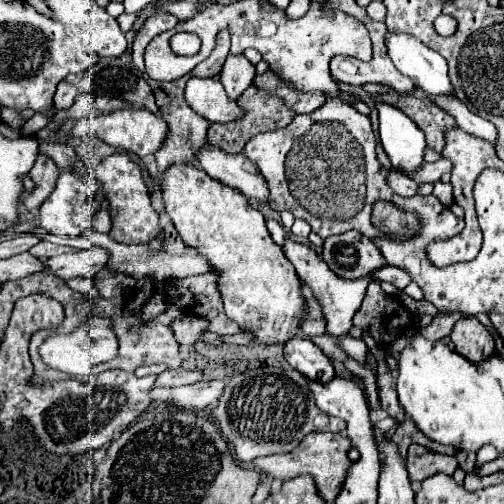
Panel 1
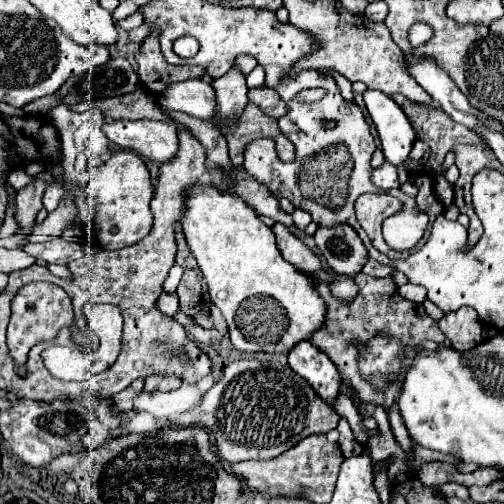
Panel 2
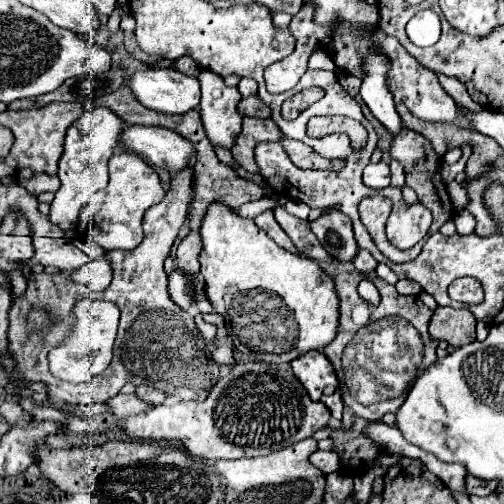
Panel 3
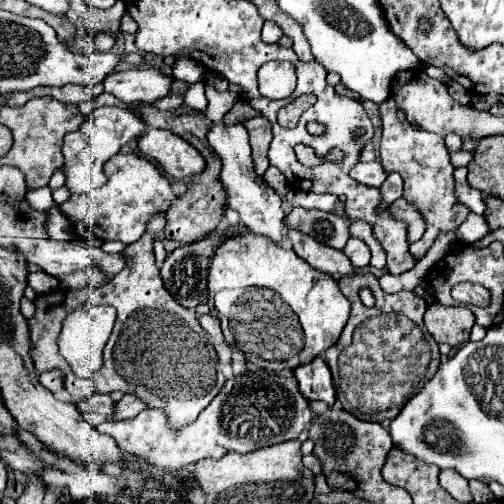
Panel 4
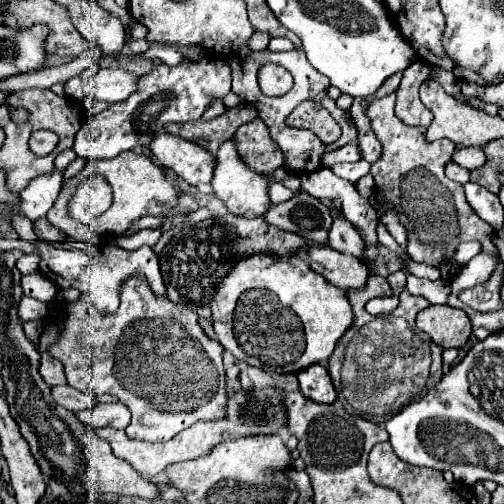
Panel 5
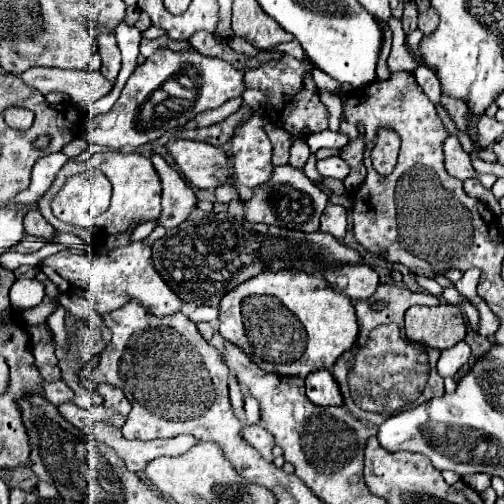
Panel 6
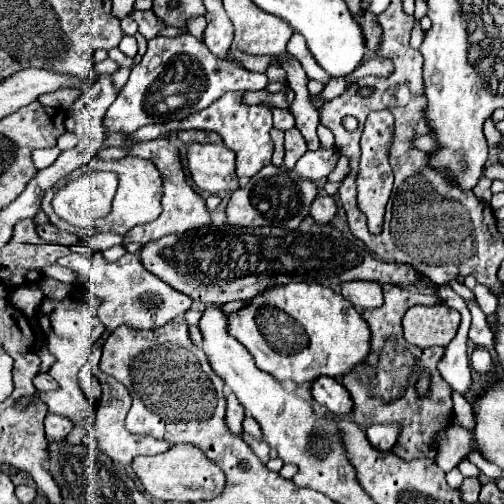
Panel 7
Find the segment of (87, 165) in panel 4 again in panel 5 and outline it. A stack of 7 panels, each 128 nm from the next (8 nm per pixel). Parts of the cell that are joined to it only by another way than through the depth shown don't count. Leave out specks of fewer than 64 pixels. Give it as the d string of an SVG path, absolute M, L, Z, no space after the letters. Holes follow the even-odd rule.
M204 57L200 62L186 62L186 64L178 64L178 66L166 66L166 64L158 64L154 68L154 72L144 76L144 88L140 88L140 92L134 92L128 100L120 102L120 104L112 104L108 110L96 114L96 116L88 116L82 122L82 128L76 134L74 146L72 150L82 156L86 162L90 160L102 160L102 158L114 158L124 150L132 150L136 146L148 146L152 138L156 138L158 134L164 132L164 126L170 122L190 122L190 120L198 120L204 110L208 108L212 98L224 98L230 92L230 72L228 66L220 60L209 60Z

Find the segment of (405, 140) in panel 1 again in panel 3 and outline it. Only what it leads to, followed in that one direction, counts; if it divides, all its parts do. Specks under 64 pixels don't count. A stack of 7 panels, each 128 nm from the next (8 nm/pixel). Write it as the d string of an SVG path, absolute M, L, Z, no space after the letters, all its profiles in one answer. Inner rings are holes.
M370 48L368 56L364 58L364 80L360 96L364 104L370 108L372 116L386 128L386 132L396 136L404 126L394 108L392 94L384 84L386 72L388 72L388 60L384 60L384 56L376 48Z

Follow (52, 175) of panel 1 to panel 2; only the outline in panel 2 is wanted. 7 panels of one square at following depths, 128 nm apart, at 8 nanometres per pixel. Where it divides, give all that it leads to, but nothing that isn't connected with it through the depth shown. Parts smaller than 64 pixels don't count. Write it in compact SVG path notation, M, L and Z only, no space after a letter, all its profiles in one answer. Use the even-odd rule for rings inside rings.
M34 178L26 188L18 190L16 194L16 220L20 224L20 234L28 234L34 226L36 214L44 208L42 206L42 194L46 190L46 182L40 178Z

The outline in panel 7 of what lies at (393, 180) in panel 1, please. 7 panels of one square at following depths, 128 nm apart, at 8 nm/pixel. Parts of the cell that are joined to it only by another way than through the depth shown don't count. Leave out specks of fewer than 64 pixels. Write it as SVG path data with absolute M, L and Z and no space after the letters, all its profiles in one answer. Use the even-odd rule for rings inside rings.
M336 148L330 150L316 150L316 152L306 152L298 164L296 164L296 174L308 180L320 180L328 178L328 174L334 170L340 154Z

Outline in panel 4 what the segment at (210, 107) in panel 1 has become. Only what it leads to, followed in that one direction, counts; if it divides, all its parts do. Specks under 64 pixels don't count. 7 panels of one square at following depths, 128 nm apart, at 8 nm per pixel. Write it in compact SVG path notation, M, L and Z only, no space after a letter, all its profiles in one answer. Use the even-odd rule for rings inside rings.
M132 68L110 74L102 84L122 102L154 104L172 92L172 80L158 68ZM196 82L196 84L188 86L188 90L184 94L184 104L190 106L190 108L198 108L198 110L206 108L206 96L204 96L202 82Z

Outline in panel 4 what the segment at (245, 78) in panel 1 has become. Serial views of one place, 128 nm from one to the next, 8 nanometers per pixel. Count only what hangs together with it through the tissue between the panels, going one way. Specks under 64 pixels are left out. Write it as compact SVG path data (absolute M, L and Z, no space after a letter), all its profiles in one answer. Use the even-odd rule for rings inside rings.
M206 74L202 76L204 88L206 88L206 98L208 106L204 110L206 118L210 118L210 130L206 134L208 144L218 152L222 158L222 184L226 186L228 192L228 206L234 208L240 214L242 224L254 232L254 234L264 234L272 238L274 242L282 240L284 234L284 212L282 212L282 198L260 178L252 172L252 156L250 156L250 144L248 144L248 132L242 124L224 124L224 114L234 106L238 96L230 90L218 92L214 86L206 84Z

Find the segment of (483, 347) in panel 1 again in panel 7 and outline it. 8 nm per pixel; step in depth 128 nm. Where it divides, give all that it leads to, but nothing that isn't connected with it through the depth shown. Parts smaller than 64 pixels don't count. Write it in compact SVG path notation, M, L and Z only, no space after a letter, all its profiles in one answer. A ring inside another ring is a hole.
M446 304L412 306L402 320L404 338L418 348L446 346L458 332L460 314Z

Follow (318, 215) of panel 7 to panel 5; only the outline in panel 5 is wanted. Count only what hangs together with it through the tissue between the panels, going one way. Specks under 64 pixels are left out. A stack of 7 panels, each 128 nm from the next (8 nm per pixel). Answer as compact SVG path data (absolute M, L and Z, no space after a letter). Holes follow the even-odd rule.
M344 218L334 220L332 230L330 230L330 246L342 254L350 254L360 260L362 260L362 254L366 248L366 244L360 238L360 234L356 232L356 228L350 222L346 222Z

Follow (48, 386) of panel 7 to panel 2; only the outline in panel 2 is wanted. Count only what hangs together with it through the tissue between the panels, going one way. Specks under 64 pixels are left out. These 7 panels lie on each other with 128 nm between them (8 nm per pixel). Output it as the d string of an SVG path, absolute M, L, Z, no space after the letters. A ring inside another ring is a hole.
M182 384L172 392L142 392L134 402L134 410L146 410L154 418L172 418L198 406L202 396L204 392L196 384Z

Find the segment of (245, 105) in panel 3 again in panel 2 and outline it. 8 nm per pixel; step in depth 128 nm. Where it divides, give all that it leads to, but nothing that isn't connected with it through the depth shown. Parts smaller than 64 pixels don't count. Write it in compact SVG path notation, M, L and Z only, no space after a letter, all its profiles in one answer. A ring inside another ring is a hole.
M266 86L252 88L248 92L248 100L258 104L262 108L262 112L266 112L272 118L282 118L288 112L286 102L278 96L278 92L274 88L266 88Z

